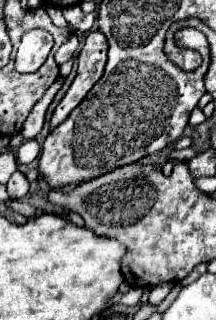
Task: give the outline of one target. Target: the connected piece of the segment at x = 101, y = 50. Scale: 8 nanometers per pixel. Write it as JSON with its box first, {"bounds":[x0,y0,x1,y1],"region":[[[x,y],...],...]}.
{"bounds":[52,31,108,127],"region":[[[90,31],[78,55],[78,75],[70,85],[66,97],[56,107],[52,115],[52,127],[62,123],[70,115],[70,111],[80,105],[80,101],[86,97],[92,85],[102,77],[106,65],[106,51],[108,51],[106,37],[100,31]]]}

